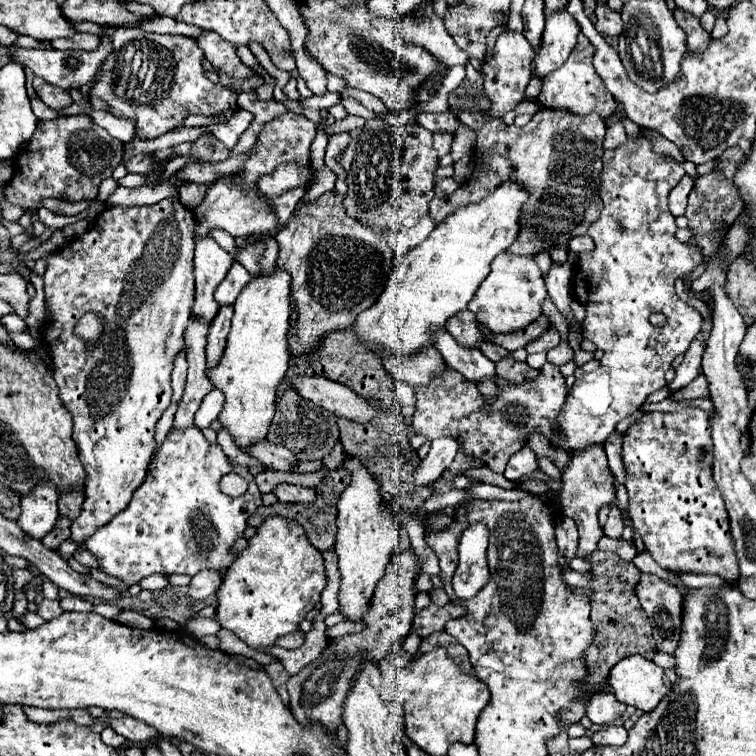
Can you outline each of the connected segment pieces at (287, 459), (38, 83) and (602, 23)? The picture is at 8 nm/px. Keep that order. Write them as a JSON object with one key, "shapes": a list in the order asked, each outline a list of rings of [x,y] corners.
{"shapes":[[[[268,440],[252,446],[248,450],[250,456],[258,458],[262,464],[274,468],[274,470],[284,470],[284,472],[294,472],[296,470],[296,464],[298,464],[298,458],[292,456],[292,452],[288,452],[288,448],[284,446],[276,446],[276,444],[270,444]]],[[[34,78],[34,90],[36,90],[38,98],[48,108],[52,108],[56,112],[60,112],[60,110],[64,110],[64,108],[68,108],[72,104],[72,98],[70,98],[68,92],[64,92],[64,90],[60,90],[60,88],[56,88],[56,86],[40,80],[40,78]]],[[[598,2],[596,18],[598,18],[598,22],[596,22],[596,32],[598,34],[602,34],[608,40],[616,40],[620,36],[620,32],[622,32],[622,18],[620,18],[618,12],[614,12],[606,4]]]]}

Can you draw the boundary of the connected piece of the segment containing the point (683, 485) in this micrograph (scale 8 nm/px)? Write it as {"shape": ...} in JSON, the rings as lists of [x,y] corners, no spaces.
{"shape":[[[698,408],[682,412],[646,412],[642,420],[624,432],[622,458],[626,466],[632,526],[642,536],[652,558],[672,572],[716,574],[726,582],[736,582],[740,570],[736,564],[736,550],[732,548],[732,536],[728,532],[728,512],[712,480],[710,418]]]}

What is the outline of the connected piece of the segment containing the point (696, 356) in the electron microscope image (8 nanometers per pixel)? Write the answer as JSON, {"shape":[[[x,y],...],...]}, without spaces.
{"shape":[[[704,322],[700,334],[694,338],[694,342],[690,344],[686,356],[684,356],[684,362],[676,368],[676,378],[674,382],[668,384],[668,392],[674,394],[682,388],[686,388],[698,374],[700,374],[700,356],[702,356],[702,350],[704,350],[704,344],[708,340],[708,332],[710,332],[710,322]]]}

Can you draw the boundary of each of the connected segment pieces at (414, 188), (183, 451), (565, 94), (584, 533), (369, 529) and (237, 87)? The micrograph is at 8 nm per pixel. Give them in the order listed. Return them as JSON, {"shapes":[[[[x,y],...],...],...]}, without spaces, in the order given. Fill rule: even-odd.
{"shapes":[[[[382,118],[368,120],[368,126],[350,132],[350,144],[342,150],[338,164],[344,168],[348,184],[344,210],[374,228],[376,234],[408,230],[418,224],[420,216],[428,214],[438,156],[432,146],[432,132],[420,124],[392,126]]],[[[198,428],[170,430],[128,508],[84,540],[84,548],[96,556],[98,568],[104,574],[126,586],[138,584],[154,572],[166,576],[194,576],[200,570],[224,572],[238,558],[232,546],[244,536],[248,518],[260,506],[262,496],[248,468],[230,464],[222,448],[218,444],[208,444]],[[230,472],[248,480],[246,494],[232,498],[220,492],[218,482]]],[[[578,34],[578,44],[574,46],[574,50],[572,50],[570,58],[564,62],[564,66],[550,72],[544,78],[544,88],[542,88],[542,94],[538,96],[538,100],[546,108],[566,108],[566,110],[580,114],[580,116],[596,112],[604,120],[610,114],[614,114],[616,108],[618,108],[616,100],[612,100],[612,94],[604,88],[598,72],[592,66],[592,44],[582,34]]],[[[590,444],[588,448],[582,448],[580,452],[572,452],[570,466],[562,472],[562,490],[558,492],[558,496],[560,496],[562,512],[578,524],[580,544],[578,544],[576,556],[588,558],[598,548],[598,540],[604,536],[598,524],[598,510],[616,500],[614,474],[608,466],[604,444]]],[[[346,458],[344,466],[352,474],[352,482],[346,486],[338,500],[338,534],[336,534],[336,554],[340,568],[340,592],[338,592],[338,612],[344,620],[358,622],[368,612],[376,582],[384,576],[386,565],[399,544],[396,520],[380,510],[380,488],[374,478],[364,472],[366,468],[356,458]]],[[[104,24],[100,28],[102,36],[108,36],[112,40],[112,52],[100,64],[100,76],[94,82],[90,96],[100,96],[100,100],[108,104],[110,114],[132,120],[136,124],[136,138],[140,140],[154,140],[174,128],[180,128],[190,114],[214,116],[228,108],[236,108],[240,92],[256,92],[264,84],[262,74],[254,68],[252,68],[254,74],[248,80],[232,78],[232,86],[222,86],[220,82],[212,82],[202,66],[204,52],[194,38],[154,34],[132,26],[124,28],[124,26]],[[128,42],[136,44],[134,56],[126,54]],[[148,44],[150,52],[146,48]],[[156,52],[160,52],[160,88],[152,88],[152,84],[150,88],[144,88],[142,86],[144,64],[152,62],[152,56],[156,56]]]]}

